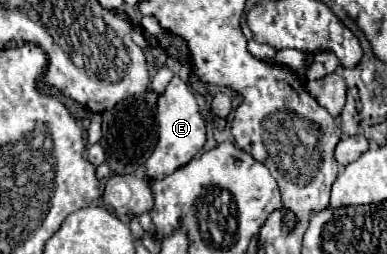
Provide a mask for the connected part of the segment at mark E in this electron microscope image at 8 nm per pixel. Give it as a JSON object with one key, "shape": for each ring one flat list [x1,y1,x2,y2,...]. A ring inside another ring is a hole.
{"shape":[[178,75,168,83,166,91,158,99,158,125,160,125,160,135,158,135,158,145,150,159,146,161,146,175,148,179,160,181,168,175,172,175,176,169,192,161,196,153,200,153,204,141,206,141,206,123,200,117,198,103,192,95,189,84,182,81]]}

